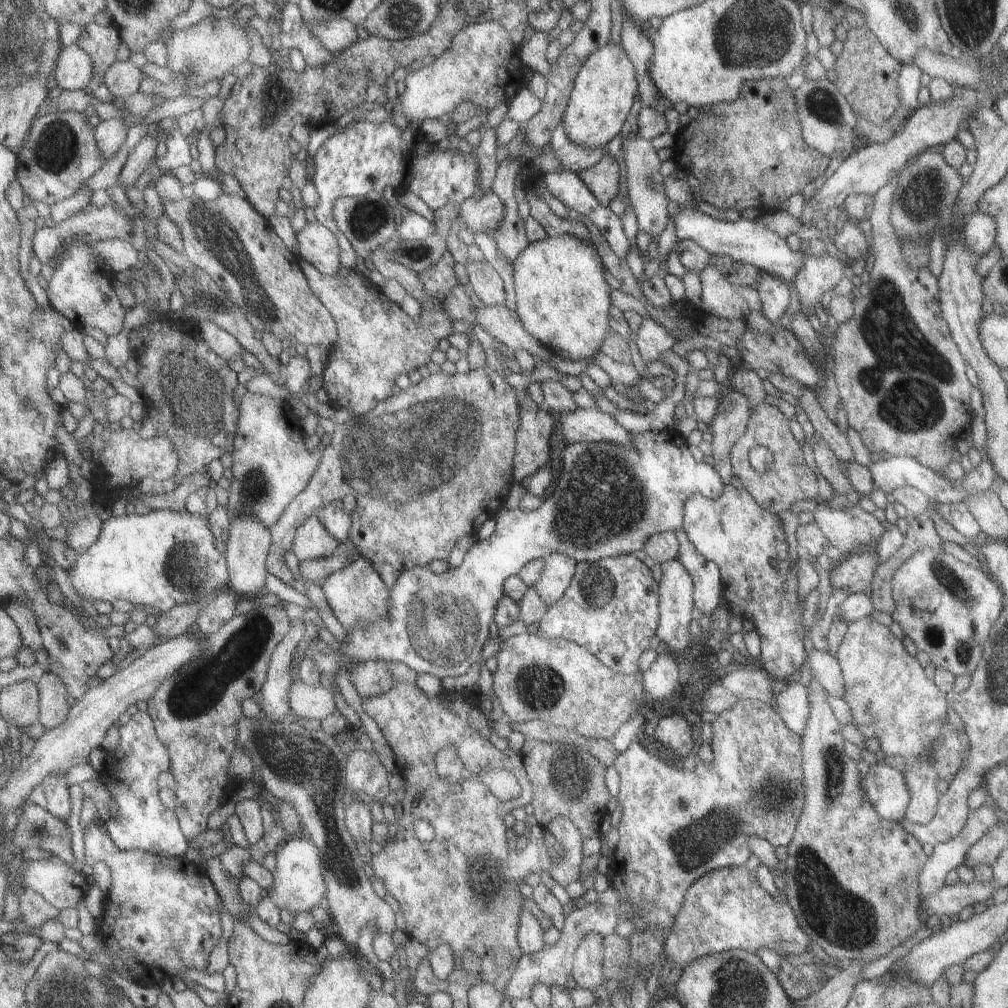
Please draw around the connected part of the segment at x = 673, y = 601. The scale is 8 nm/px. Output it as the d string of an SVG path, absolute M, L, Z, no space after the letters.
M671 559L660 563L661 576L658 582L658 623L654 635L660 640L660 646L666 645L674 652L681 651L685 646L691 645L691 635L688 624L691 620L692 578L687 569L677 559Z

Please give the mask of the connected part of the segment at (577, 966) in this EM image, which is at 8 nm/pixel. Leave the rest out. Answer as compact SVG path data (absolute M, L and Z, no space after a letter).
M595 931L583 935L573 953L572 971L575 986L591 992L599 986L602 974L602 936Z

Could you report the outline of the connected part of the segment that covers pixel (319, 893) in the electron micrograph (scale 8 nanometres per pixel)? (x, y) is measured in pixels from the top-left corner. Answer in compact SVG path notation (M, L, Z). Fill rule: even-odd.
M309 837L288 838L286 845L276 854L276 869L272 872L275 880L266 896L271 897L280 908L295 913L309 912L319 906L321 898L325 898L327 883L323 874L323 858L315 843Z

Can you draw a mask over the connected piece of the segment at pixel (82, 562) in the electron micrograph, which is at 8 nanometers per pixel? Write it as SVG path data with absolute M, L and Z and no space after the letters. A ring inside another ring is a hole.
M155 509L150 510L147 514L130 514L111 517L101 531L99 540L91 546L89 550L78 555L78 558L73 566L67 570L69 581L77 592L82 601L93 602L93 600L103 600L111 603L114 600L122 599L129 603L143 604L145 607L158 608L161 613L168 613L175 606L183 603L192 603L199 600L201 597L206 597L211 594L219 594L224 589L229 588L230 574L228 569L228 559L225 553L219 552L219 548L215 546L217 537L212 531L210 520L207 515L199 515L199 513L188 513L187 511L168 511Z

